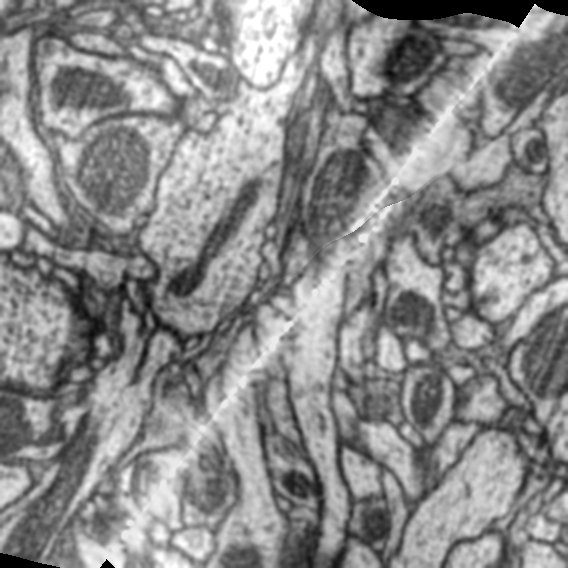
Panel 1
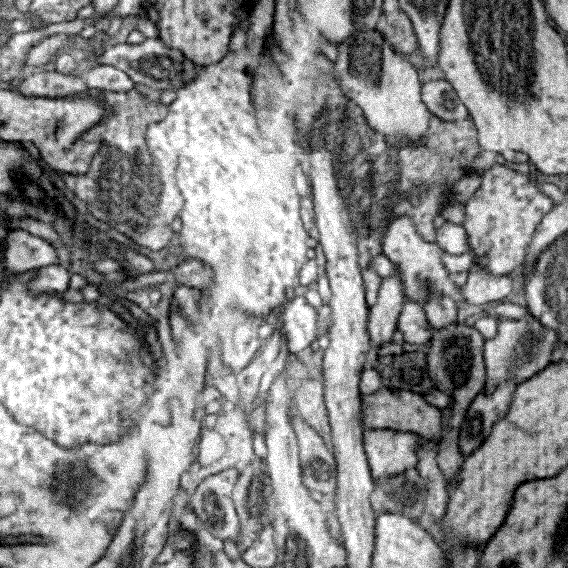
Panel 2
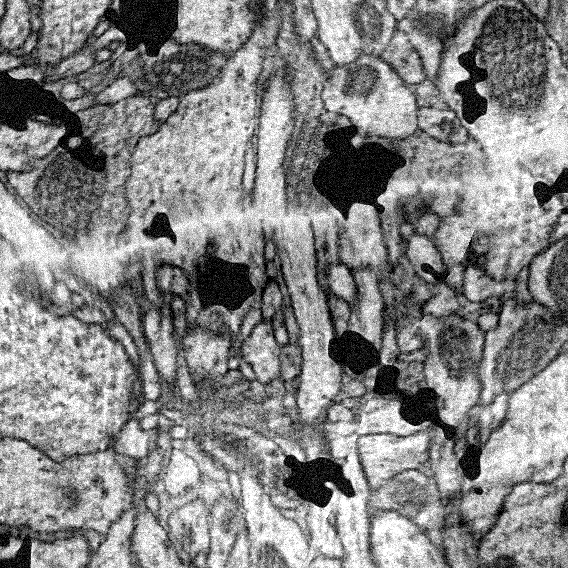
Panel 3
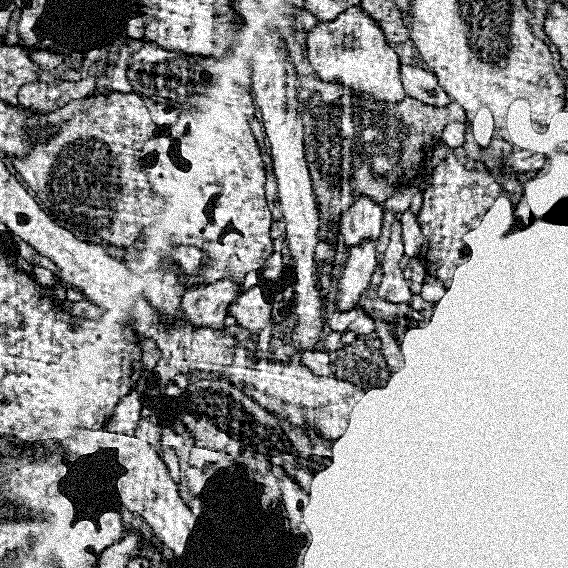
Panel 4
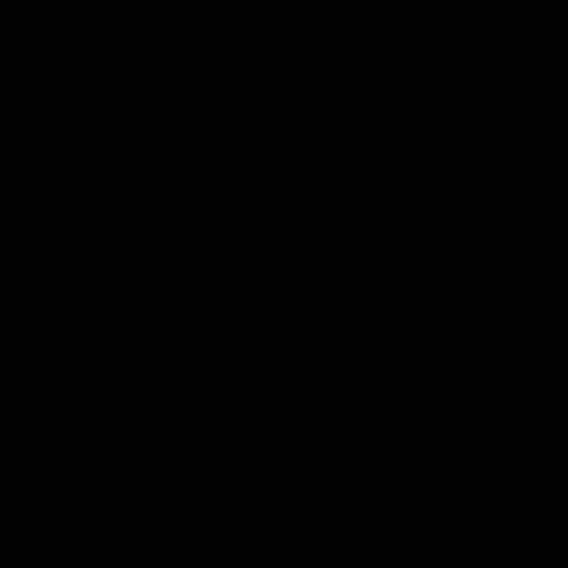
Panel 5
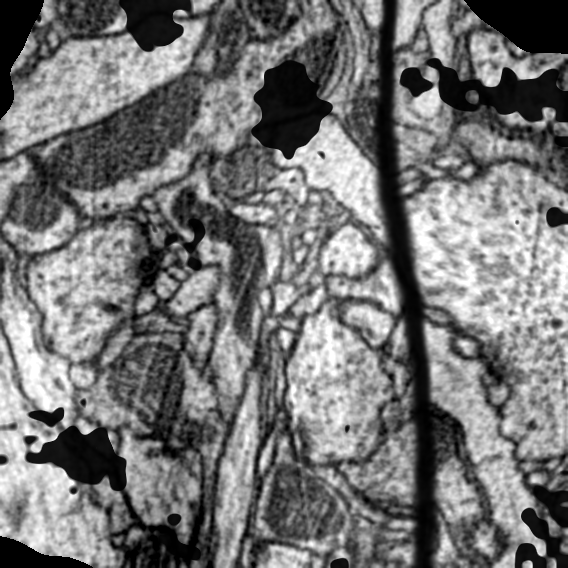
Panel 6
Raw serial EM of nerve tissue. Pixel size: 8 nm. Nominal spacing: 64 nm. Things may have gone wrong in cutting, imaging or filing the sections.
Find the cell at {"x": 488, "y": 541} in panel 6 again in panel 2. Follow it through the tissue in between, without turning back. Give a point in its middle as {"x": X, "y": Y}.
{"x": 38, "y": 132}

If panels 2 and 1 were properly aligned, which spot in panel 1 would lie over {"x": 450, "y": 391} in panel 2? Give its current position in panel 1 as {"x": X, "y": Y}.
{"x": 415, "y": 429}

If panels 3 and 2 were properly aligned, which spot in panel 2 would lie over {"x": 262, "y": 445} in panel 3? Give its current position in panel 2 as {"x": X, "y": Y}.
{"x": 290, "y": 420}

